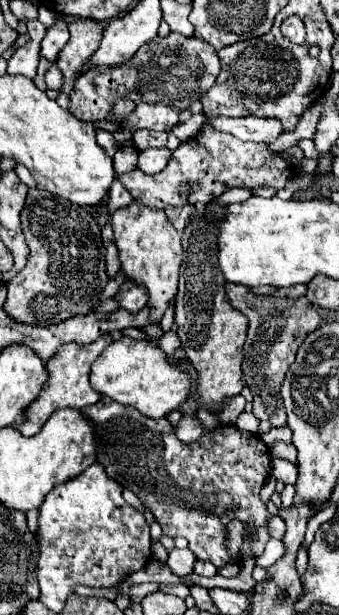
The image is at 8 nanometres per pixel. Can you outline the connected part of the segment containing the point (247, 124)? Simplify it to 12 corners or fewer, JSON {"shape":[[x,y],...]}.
{"shape":[[206,118],[206,126],[250,142],[274,142],[272,118]]}

